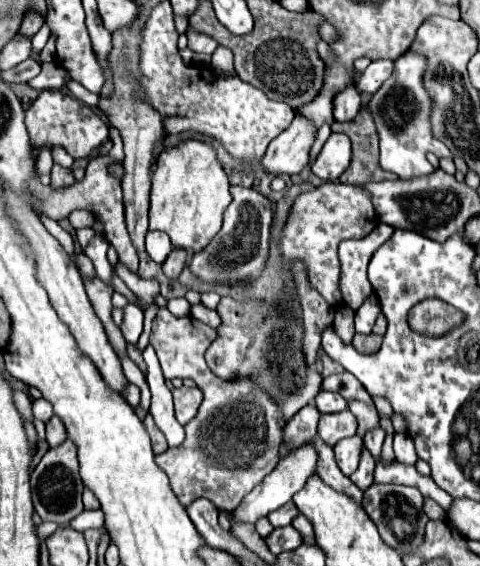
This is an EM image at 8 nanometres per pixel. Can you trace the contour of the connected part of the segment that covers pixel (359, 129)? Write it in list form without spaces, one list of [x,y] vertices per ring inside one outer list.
[[[364,106],[356,120],[352,122],[334,122],[332,132],[346,134],[352,140],[352,162],[348,170],[338,178],[342,184],[356,184],[364,186],[368,182],[382,182],[382,180],[396,180],[398,176],[390,172],[382,172],[378,168],[378,140],[376,128],[370,120],[370,112]]]

